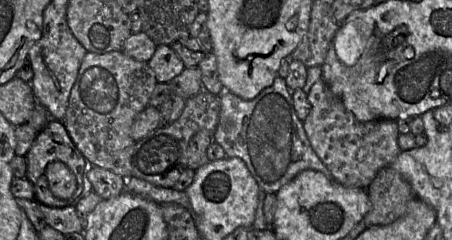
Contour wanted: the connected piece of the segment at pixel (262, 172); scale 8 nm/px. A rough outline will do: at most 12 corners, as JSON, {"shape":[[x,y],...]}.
{"shape":[[285,78],[251,100],[219,95],[213,141],[264,192],[304,170],[334,179]]}

